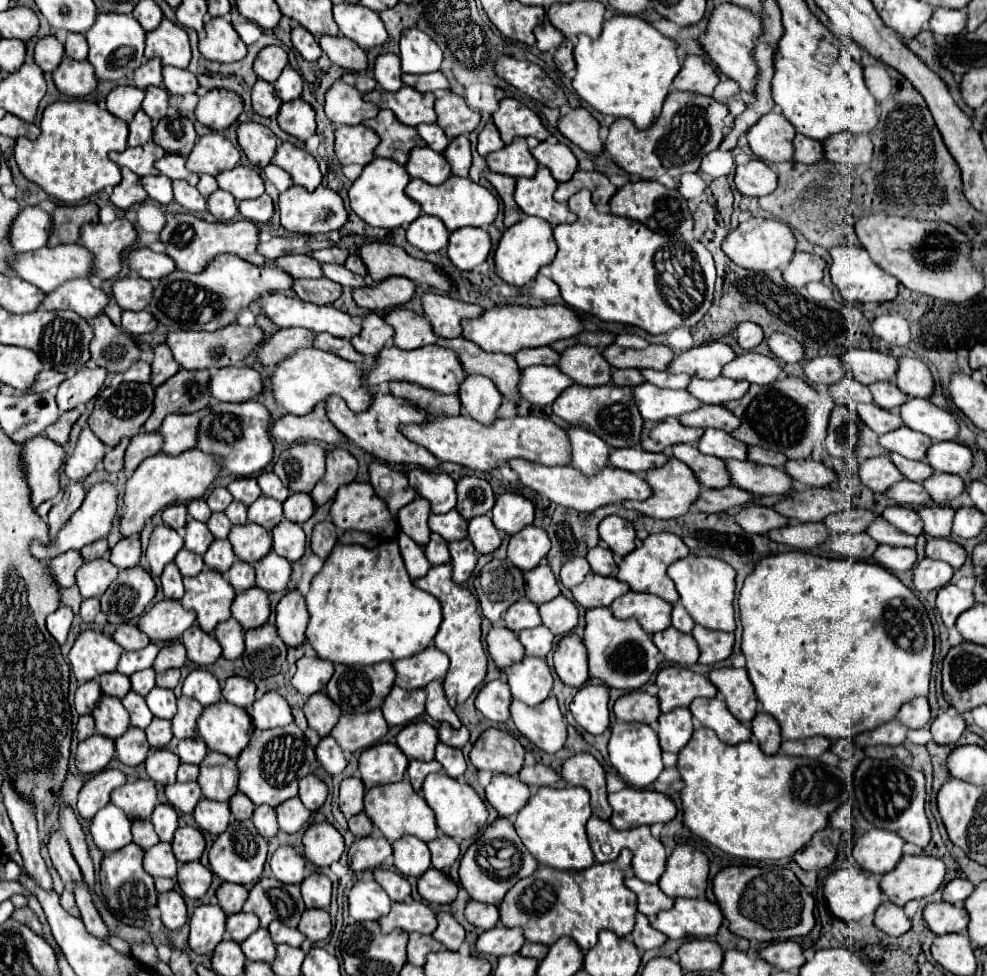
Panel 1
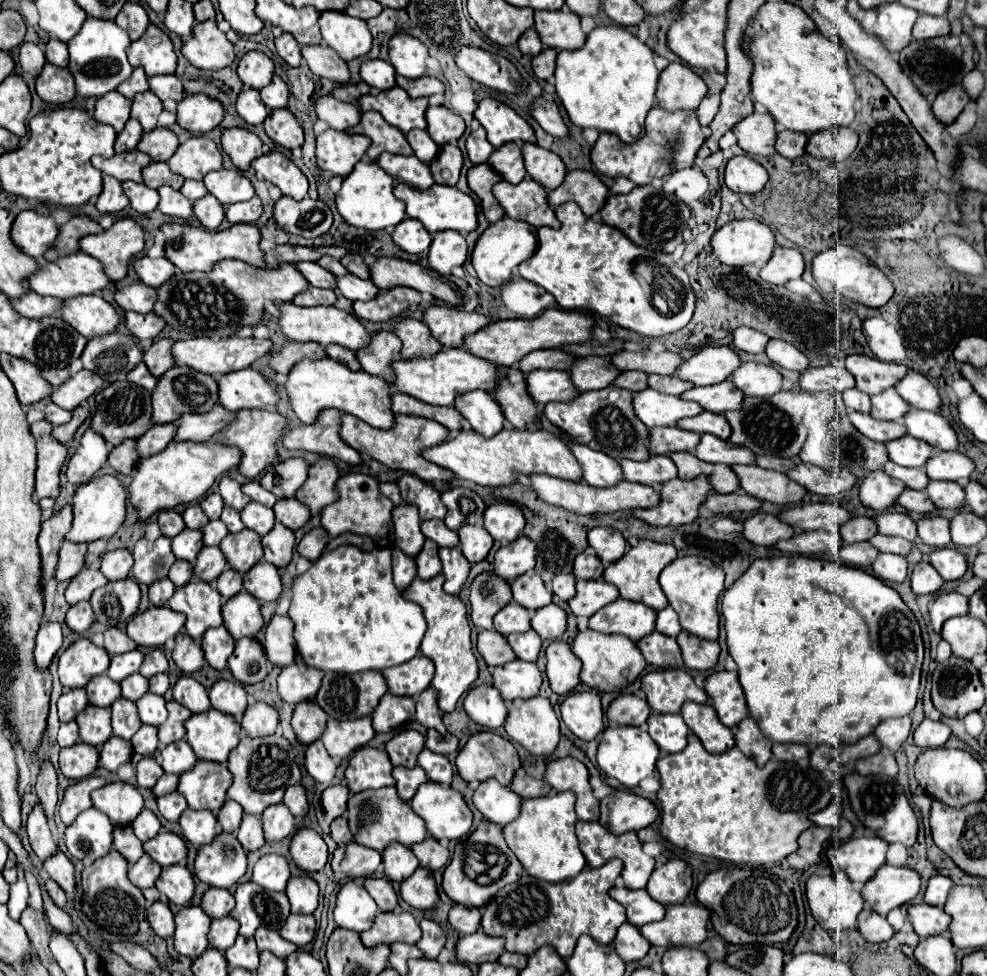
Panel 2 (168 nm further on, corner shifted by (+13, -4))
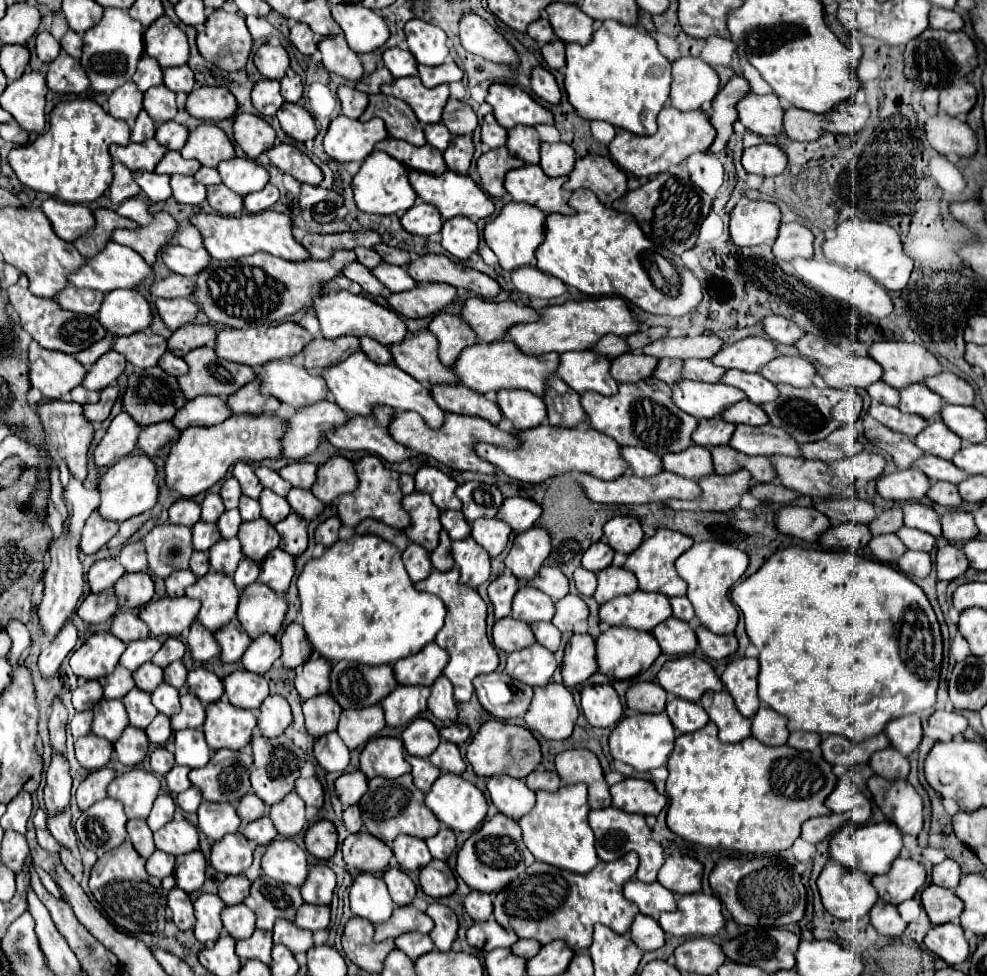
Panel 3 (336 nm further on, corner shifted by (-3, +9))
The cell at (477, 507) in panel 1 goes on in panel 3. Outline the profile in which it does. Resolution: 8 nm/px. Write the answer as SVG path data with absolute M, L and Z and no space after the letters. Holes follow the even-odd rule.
M478 481L464 483L456 489L458 499L462 501L462 513L468 523L480 517L494 517L502 505L502 493L496 485L486 485Z

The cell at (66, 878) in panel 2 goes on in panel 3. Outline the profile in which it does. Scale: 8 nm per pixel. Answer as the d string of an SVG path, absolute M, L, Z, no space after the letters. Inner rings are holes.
M66 807L64 811L60 811L60 813L54 813L54 815L48 815L48 829L50 829L50 833L54 835L54 839L58 841L58 843L62 843L64 847L68 847L72 853L78 853L78 841L76 841L76 833L74 833L74 829L72 829L72 823L70 823L70 819L72 819L72 813L70 813L70 809Z

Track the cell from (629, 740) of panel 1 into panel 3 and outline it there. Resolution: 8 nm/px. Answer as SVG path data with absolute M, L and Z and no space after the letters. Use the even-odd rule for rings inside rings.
M638 713L634 717L620 719L620 723L612 729L612 733L608 737L608 745L610 745L610 755L616 761L628 763L636 771L652 771L656 767L666 765L668 755L674 749L674 739L676 739L676 729L672 727L666 713Z

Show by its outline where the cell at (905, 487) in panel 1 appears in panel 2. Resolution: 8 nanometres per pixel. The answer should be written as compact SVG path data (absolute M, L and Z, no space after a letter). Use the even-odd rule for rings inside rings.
M906 488L902 492L902 496L898 496L896 504L902 506L904 510L908 510L908 512L918 512L918 514L932 514L932 512L936 512L936 506L932 504L932 500L926 496L926 492L920 492L920 490Z

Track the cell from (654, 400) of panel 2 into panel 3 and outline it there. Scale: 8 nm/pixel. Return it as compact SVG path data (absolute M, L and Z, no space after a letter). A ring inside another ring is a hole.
M680 381L672 387L674 403L694 415L696 419L718 417L726 407L746 399L744 391L724 385L724 383L698 383L698 381Z

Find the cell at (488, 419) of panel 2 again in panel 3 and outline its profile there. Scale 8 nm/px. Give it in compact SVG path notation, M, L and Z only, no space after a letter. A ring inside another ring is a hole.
M524 389L500 391L498 405L500 405L504 417L510 419L518 431L538 427L546 419L544 399L532 395L530 391L524 391Z

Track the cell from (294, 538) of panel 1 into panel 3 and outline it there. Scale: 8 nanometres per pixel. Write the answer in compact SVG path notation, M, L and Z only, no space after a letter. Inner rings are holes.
M290 513L284 521L276 525L276 531L280 533L280 549L284 549L294 557L306 551L308 531L306 531L306 521L300 519L300 515Z

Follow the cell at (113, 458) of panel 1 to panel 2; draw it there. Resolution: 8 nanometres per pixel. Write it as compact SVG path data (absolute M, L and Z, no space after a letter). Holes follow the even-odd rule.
M124 440L122 444L118 444L108 454L108 460L106 460L106 464L120 474L130 474L134 470L136 462L138 462L138 454L134 448L134 440Z

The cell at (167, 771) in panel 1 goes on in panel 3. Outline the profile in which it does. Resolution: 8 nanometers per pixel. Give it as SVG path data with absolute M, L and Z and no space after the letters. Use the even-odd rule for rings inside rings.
M158 747L150 753L152 771L158 775L166 775L174 767L174 755L166 747Z

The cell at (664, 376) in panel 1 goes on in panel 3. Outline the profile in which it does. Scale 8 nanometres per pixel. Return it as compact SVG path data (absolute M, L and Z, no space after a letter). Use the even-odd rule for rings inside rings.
M688 359L688 361L684 361L684 379L718 383L724 373L726 373L726 369L716 367L710 359Z

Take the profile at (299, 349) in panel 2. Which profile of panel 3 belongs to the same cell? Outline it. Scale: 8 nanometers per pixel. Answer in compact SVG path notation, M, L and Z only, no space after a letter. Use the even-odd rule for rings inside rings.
M318 337L310 341L304 349L304 367L306 369L326 369L344 361L348 355L360 351L360 339L356 337L338 337L338 339L324 339Z

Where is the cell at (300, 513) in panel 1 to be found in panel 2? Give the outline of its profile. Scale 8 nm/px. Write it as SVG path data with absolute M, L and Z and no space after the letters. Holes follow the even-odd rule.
M296 498L278 500L274 504L274 514L276 514L276 520L280 524L284 524L286 528L290 528L290 530L298 530L298 528L302 528L310 520L308 506L298 502Z

